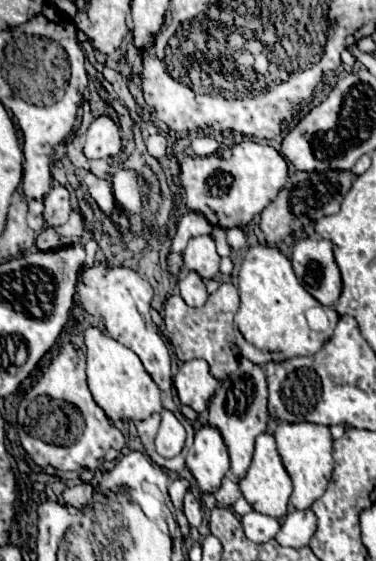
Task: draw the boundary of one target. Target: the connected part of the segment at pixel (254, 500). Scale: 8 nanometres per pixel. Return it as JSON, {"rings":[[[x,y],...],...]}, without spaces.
{"rings":[[[264,432],[256,438],[256,450],[254,450],[252,464],[250,464],[248,472],[238,480],[238,486],[240,486],[240,492],[246,498],[246,502],[252,506],[252,510],[266,514],[266,516],[274,516],[274,518],[286,516],[288,498],[292,494],[292,482],[280,462],[280,456],[276,450],[276,440],[272,434]]]}

